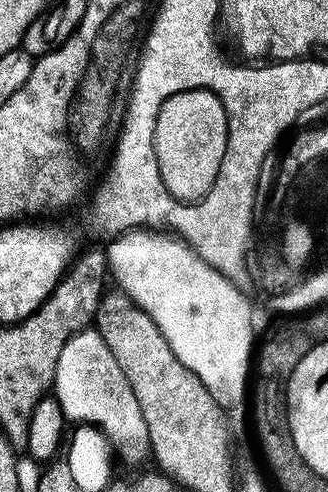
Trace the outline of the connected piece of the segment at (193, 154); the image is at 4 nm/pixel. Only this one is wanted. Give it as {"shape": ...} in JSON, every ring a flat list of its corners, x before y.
{"shape":[[183,95,183,100,175,99,171,107,163,107,163,115,159,115,159,131,155,131,155,148,157,149,157,178,165,181,165,189,174,195,183,195,183,199,199,199,207,187,211,187,211,179,215,179,215,171,223,159,223,139,227,139,227,123,223,123,223,111,219,105,203,103,199,95]]}

